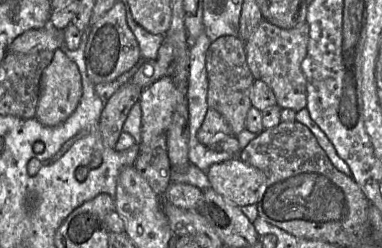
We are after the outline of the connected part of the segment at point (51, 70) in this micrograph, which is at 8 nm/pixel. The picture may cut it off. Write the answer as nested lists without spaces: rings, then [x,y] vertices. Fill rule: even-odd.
[[[61,49],[55,50],[41,77],[36,118],[45,126],[58,126],[75,111],[81,96],[78,66]]]

